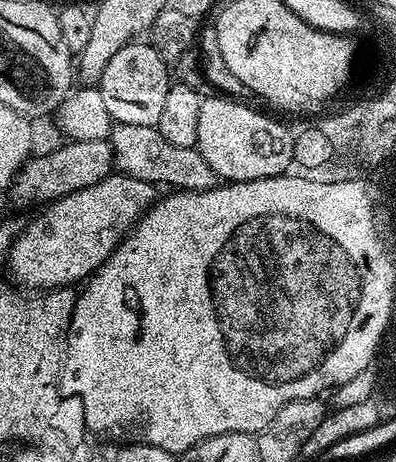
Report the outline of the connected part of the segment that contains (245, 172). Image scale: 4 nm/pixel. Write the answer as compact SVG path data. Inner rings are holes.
M214 94L201 102L201 115L197 117L197 147L199 153L213 166L220 181L260 180L284 175L292 167L295 158L295 138L292 129L287 129L279 120L247 108L246 103L232 100L222 94Z

